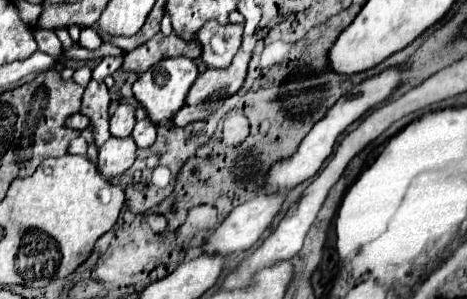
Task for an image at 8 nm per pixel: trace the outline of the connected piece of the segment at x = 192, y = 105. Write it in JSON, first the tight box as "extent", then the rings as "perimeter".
{"extent":[171,51,251,127],"perimeter":[[[237,51],[229,67],[203,71],[189,89],[185,107],[181,107],[181,111],[177,111],[177,115],[171,119],[173,125],[183,127],[185,123],[203,119],[211,115],[217,107],[221,107],[223,99],[237,93],[237,89],[243,85],[249,59],[251,53]]]}

